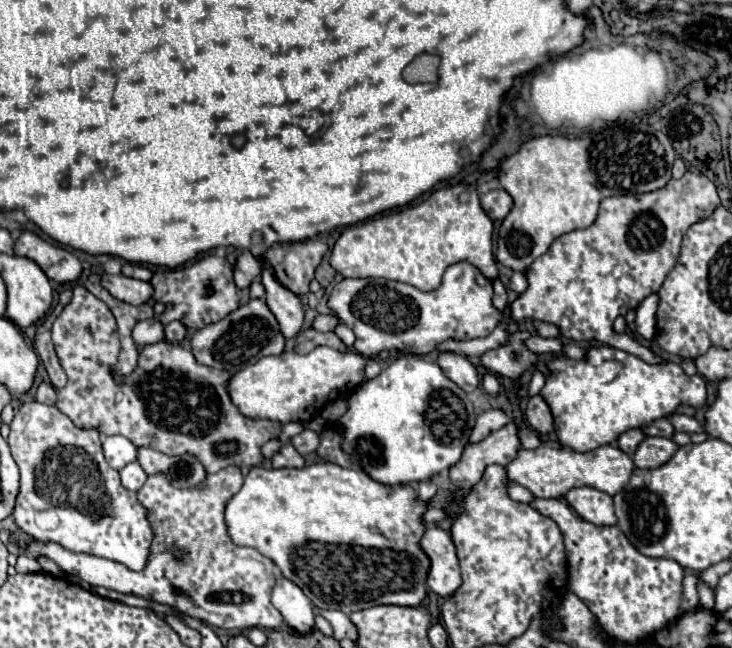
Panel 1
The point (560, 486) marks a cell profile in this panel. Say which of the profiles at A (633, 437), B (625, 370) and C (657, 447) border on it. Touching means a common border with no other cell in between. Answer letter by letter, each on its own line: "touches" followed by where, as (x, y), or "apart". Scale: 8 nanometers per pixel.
A: touches (622, 450)
B: touches (580, 451)
C: touches (633, 461)

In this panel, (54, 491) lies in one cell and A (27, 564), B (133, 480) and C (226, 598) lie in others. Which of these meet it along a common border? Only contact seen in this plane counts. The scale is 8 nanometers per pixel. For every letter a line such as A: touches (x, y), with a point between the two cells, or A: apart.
A: apart
B: touches (123, 485)
C: touches (107, 557)

